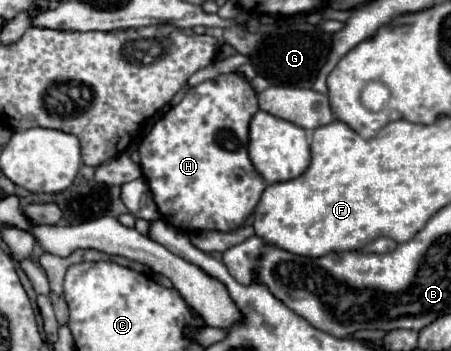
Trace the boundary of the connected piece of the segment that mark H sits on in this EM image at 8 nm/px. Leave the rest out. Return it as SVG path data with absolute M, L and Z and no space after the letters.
M229 73L189 89L189 93L151 127L139 147L141 171L167 223L183 231L235 231L253 213L265 189L263 177L255 171L247 155L249 121L255 111L259 111L255 89L241 75Z

